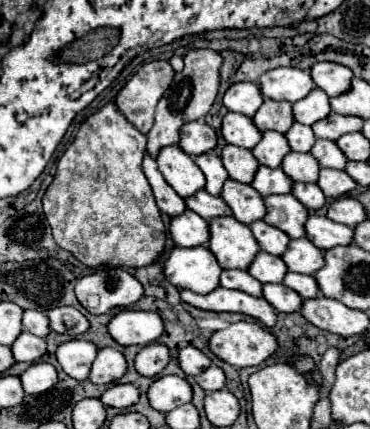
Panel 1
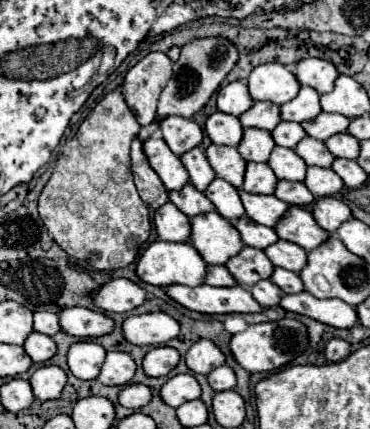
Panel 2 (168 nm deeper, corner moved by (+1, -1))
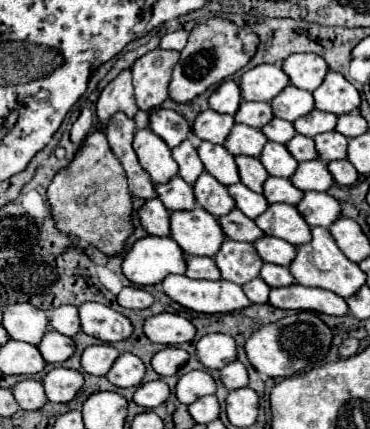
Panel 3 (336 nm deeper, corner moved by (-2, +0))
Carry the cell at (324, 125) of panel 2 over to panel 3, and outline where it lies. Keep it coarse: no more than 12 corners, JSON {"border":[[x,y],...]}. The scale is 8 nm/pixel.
{"border":[[314,109],[294,121],[300,135],[334,131],[338,117]]}

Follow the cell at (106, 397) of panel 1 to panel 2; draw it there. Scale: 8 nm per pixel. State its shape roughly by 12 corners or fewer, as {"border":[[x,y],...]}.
{"border":[[127,384],[119,404],[139,410],[151,402],[151,388]]}

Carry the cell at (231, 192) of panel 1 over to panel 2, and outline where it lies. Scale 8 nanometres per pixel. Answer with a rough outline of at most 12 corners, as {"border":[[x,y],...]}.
{"border":[[215,178],[203,194],[229,222],[245,216],[237,188]]}

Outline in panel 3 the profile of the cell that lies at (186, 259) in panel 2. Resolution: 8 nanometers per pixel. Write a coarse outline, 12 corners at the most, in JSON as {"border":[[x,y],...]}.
{"border":[[148,235],[124,255],[136,285],[186,273],[186,253],[170,237]]}

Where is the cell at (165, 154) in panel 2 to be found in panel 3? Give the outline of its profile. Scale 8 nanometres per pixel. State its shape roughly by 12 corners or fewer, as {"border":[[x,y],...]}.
{"border":[[138,129],[134,151],[154,183],[178,175],[172,151],[152,129]]}

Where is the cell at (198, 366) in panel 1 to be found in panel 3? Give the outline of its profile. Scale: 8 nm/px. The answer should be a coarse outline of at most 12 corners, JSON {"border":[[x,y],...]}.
{"border":[[210,333],[196,343],[206,369],[222,369],[236,359],[228,335]]}

